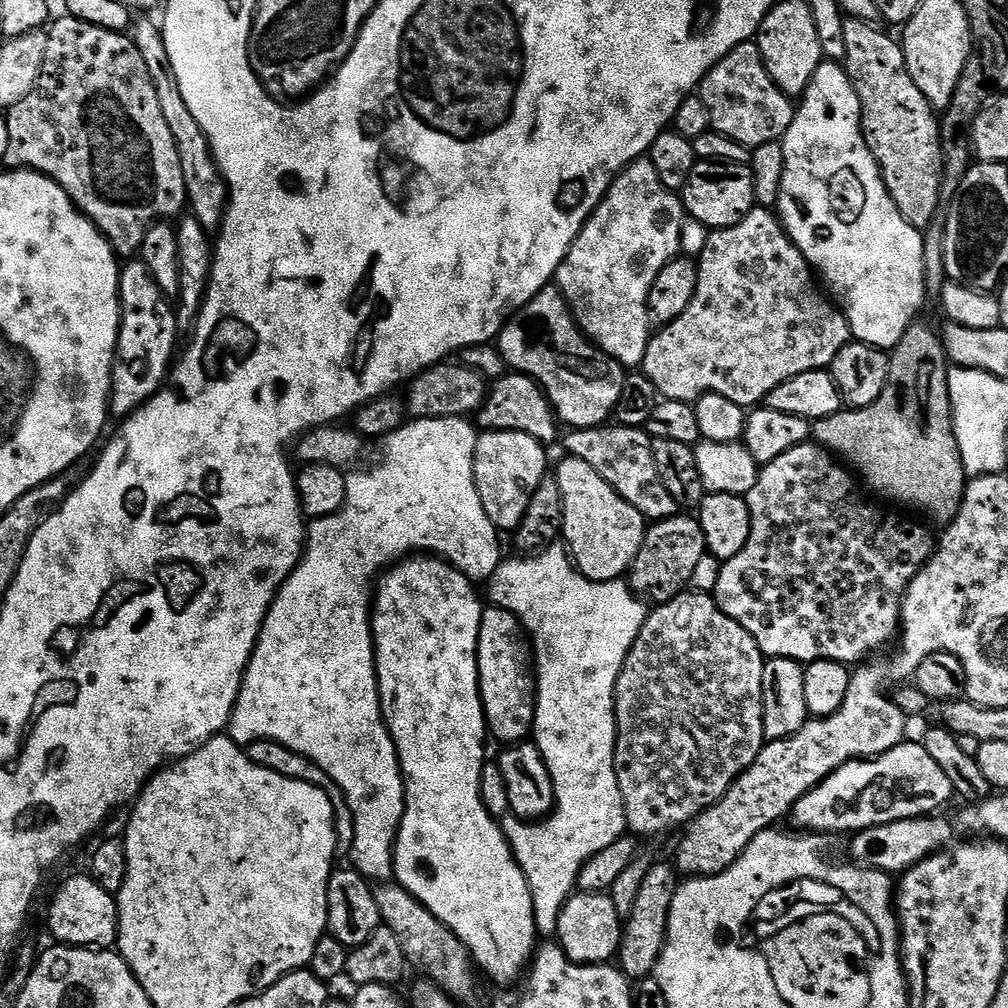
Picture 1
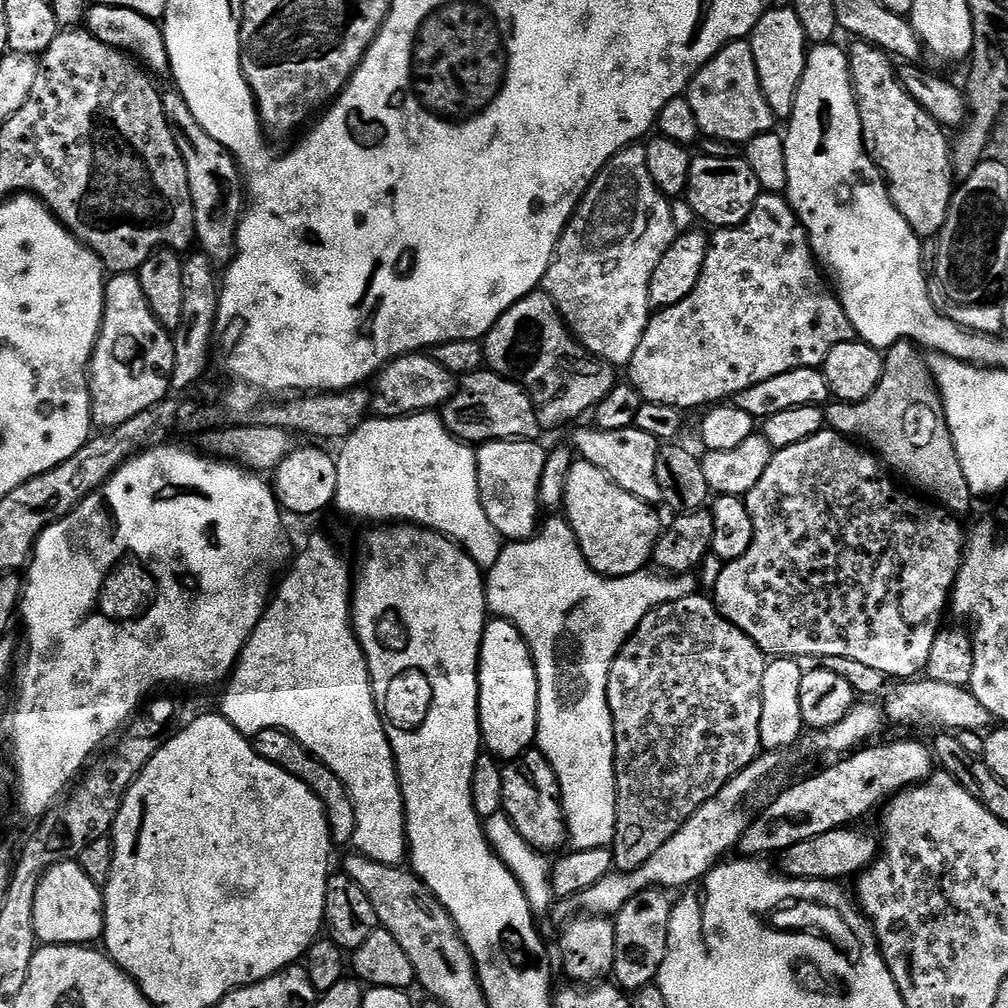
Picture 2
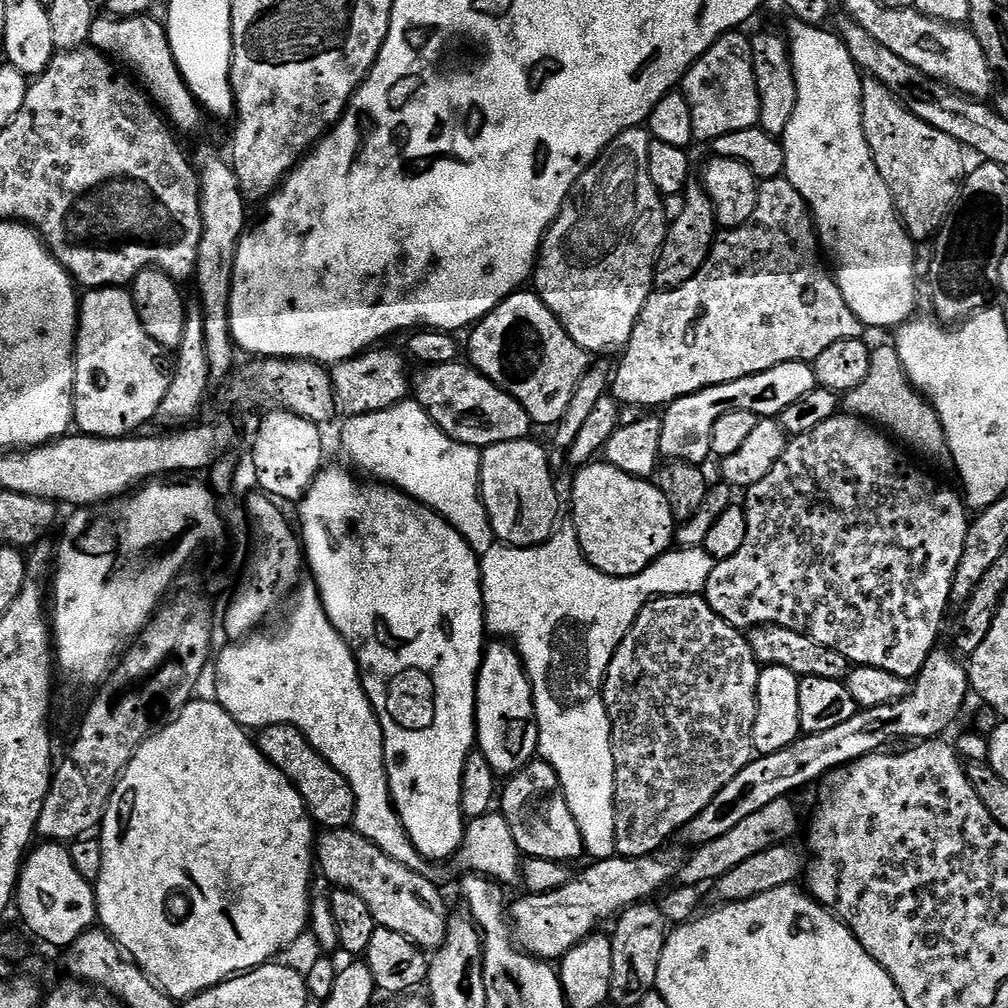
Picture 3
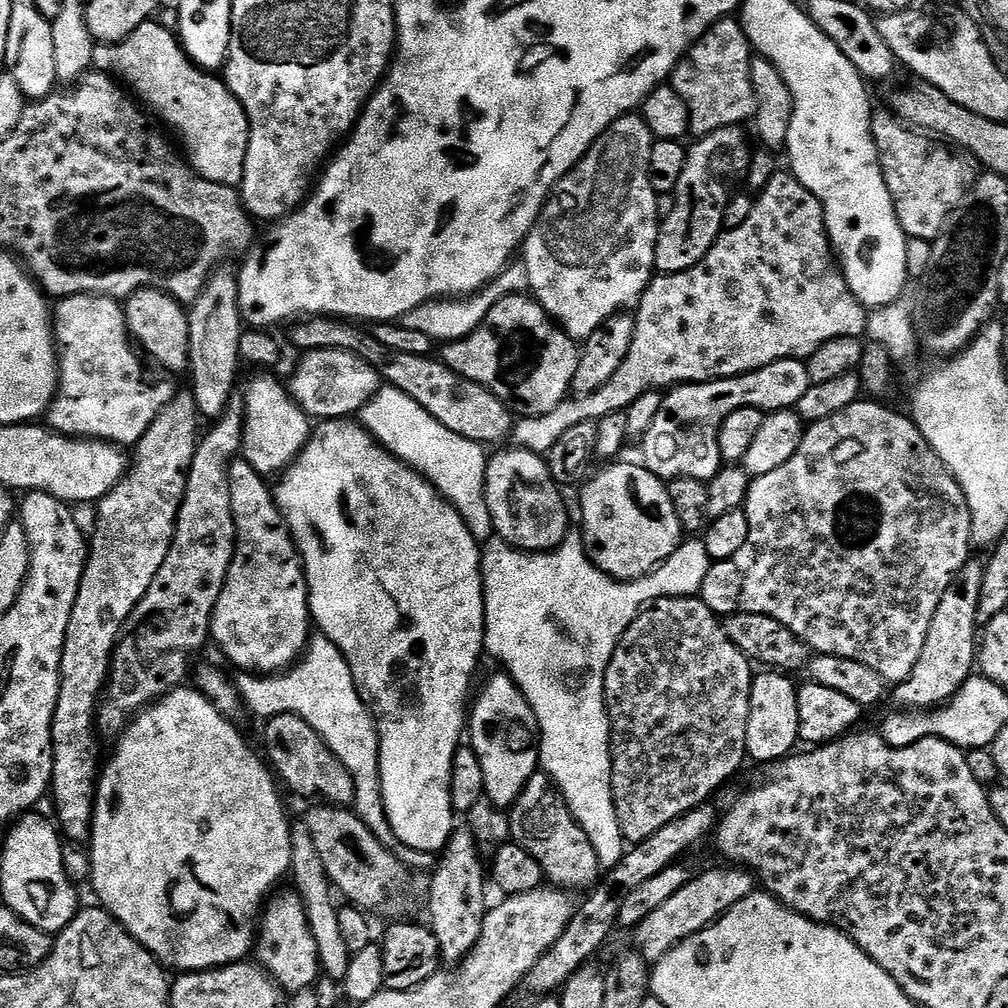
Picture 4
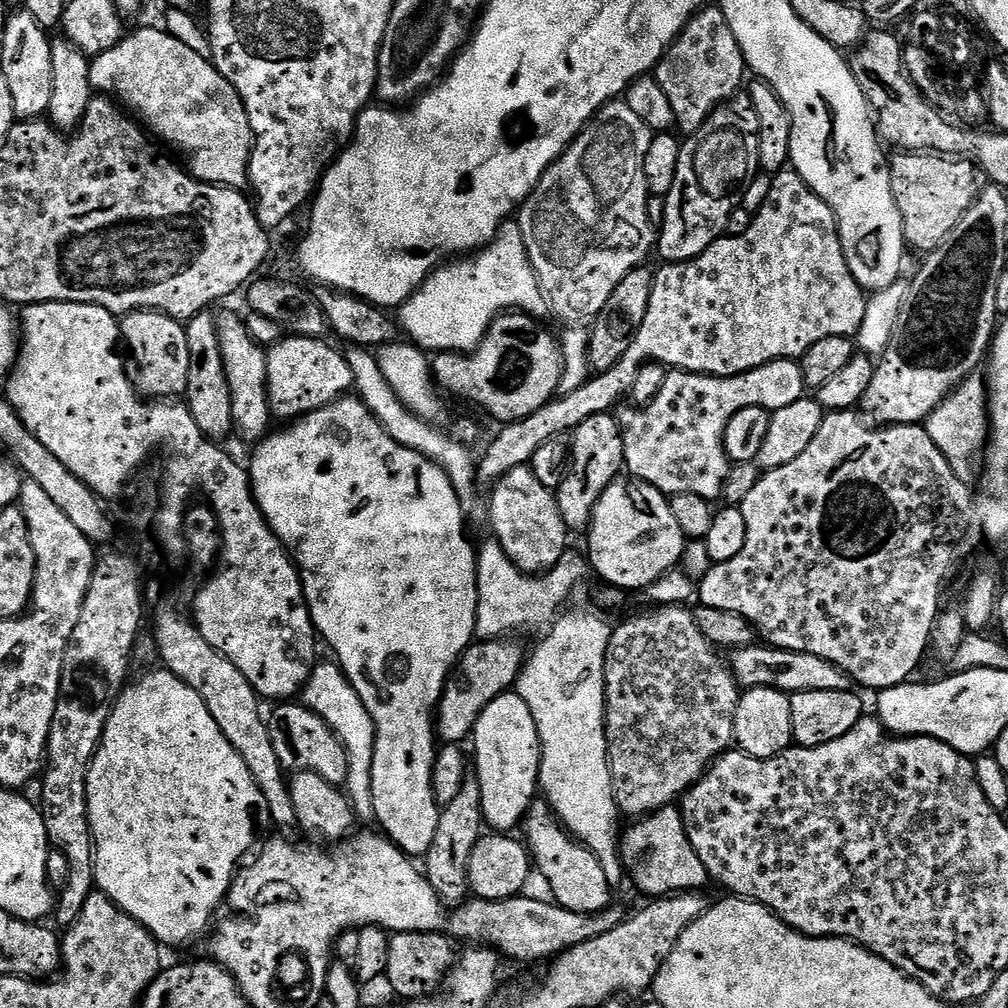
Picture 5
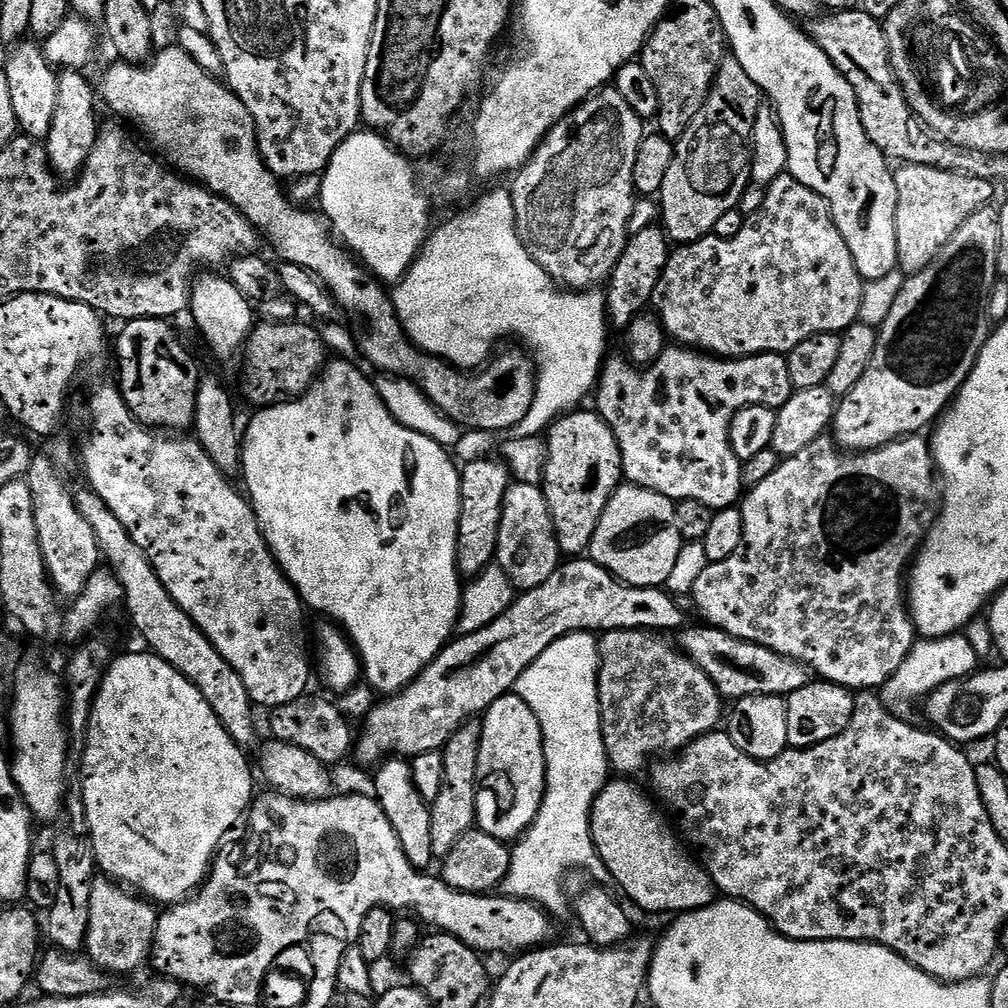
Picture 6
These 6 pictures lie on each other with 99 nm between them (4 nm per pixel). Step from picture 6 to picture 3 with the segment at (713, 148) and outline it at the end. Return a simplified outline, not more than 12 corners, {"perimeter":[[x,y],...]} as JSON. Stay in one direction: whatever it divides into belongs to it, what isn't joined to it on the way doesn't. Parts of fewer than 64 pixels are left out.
{"perimeter":[[699,183],[656,257],[657,289],[690,282],[718,235]]}

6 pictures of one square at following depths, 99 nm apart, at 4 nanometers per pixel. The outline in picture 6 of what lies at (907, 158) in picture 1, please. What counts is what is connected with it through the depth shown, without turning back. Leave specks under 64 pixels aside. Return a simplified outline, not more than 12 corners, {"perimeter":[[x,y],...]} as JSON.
{"perimeter":[[900,164],[896,263],[938,258],[993,181]]}

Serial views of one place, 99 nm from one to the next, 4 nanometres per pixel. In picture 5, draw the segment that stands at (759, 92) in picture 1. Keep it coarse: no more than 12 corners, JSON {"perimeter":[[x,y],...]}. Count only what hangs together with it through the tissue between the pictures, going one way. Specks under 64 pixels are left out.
{"perimeter":[[719,6],[700,9],[654,69],[675,127],[697,132],[743,89]]}

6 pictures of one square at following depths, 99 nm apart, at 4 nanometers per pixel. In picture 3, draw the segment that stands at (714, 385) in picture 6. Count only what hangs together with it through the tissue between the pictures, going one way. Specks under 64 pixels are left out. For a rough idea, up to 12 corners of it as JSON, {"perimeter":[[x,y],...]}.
{"perimeter":[[811,363],[774,366],[678,398],[662,412],[661,457],[703,465],[714,422],[776,418],[817,387]]}

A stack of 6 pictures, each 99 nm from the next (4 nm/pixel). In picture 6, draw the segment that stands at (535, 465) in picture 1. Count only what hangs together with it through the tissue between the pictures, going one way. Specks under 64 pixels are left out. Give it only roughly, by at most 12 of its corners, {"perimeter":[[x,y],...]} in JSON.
{"perimeter":[[509,483],[495,563],[516,590],[562,553],[543,487]]}

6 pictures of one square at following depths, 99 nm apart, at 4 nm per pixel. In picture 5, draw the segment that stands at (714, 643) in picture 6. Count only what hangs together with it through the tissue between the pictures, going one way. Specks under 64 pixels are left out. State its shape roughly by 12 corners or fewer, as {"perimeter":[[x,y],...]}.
{"perimeter":[[755,642],[730,652],[741,689],[849,691],[814,654]]}

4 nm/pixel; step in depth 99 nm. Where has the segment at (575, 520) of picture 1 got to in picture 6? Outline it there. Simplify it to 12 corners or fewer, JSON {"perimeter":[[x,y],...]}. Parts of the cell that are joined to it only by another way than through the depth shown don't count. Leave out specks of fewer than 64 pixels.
{"perimeter":[[621,483],[590,559],[659,588],[686,548],[674,501]]}

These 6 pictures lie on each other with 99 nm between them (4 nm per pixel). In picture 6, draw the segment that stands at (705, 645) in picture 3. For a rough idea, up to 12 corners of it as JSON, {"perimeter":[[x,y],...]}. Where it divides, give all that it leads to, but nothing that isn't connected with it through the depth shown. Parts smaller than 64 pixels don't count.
{"perimeter":[[667,635],[598,640],[624,778],[717,731],[726,701]]}

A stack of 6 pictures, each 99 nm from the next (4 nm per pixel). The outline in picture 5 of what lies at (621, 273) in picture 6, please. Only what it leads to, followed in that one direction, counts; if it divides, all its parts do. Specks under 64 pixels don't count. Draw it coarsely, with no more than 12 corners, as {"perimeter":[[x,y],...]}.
{"perimeter":[[653,269],[630,270],[591,321],[588,366],[618,366],[650,306]]}

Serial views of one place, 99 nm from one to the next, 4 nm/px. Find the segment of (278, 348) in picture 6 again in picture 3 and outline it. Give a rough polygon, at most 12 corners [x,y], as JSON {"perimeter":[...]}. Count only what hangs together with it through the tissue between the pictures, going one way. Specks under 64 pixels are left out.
{"perimeter":[[380,346],[331,369],[345,417],[410,396],[410,373]]}

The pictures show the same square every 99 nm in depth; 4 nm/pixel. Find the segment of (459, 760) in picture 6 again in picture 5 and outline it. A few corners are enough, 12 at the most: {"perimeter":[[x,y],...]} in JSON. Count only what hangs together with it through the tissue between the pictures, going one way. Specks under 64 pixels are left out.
{"perimeter":[[469,774],[441,807],[426,853],[445,905],[469,899],[470,854],[486,821]]}

